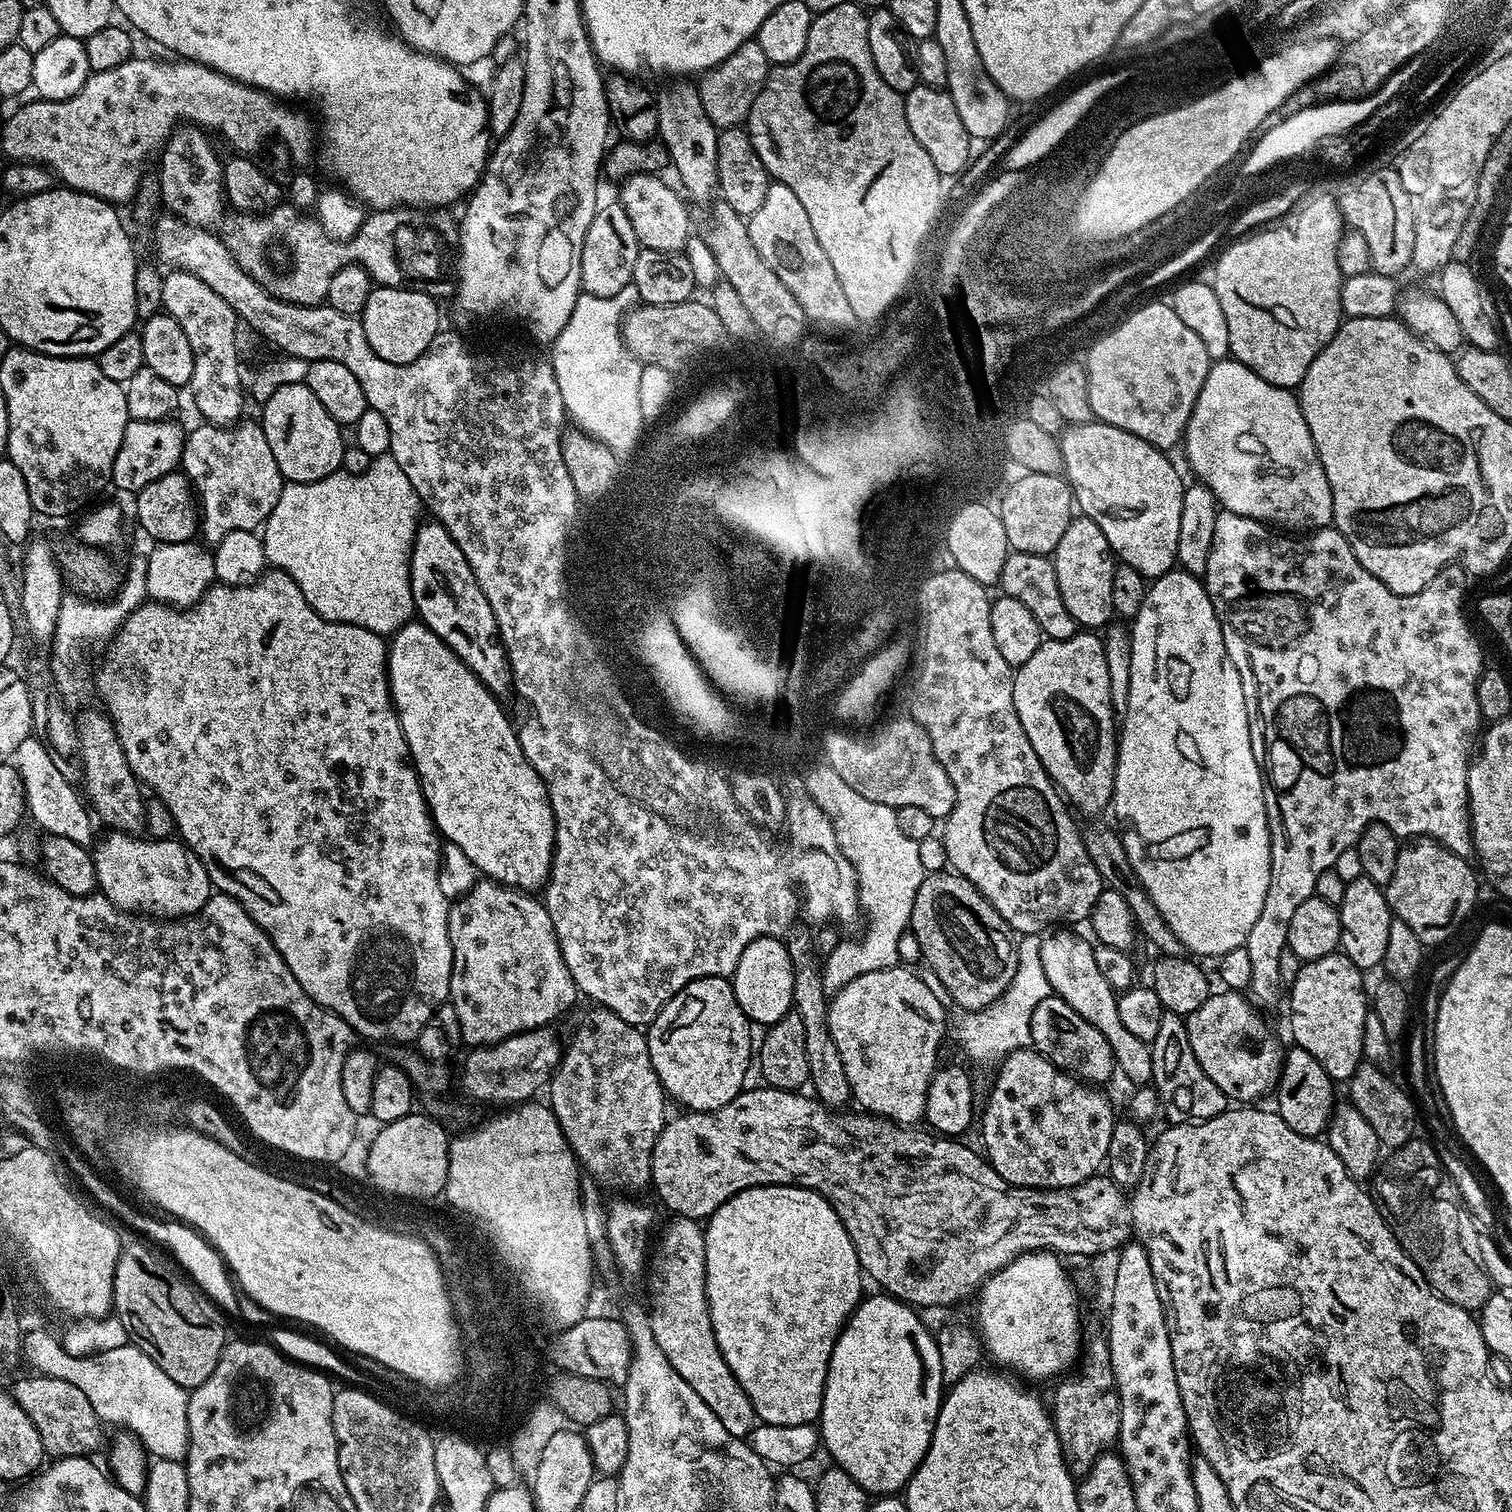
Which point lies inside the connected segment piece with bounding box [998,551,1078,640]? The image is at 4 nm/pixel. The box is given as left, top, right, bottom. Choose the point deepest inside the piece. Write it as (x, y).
(1031, 579)

